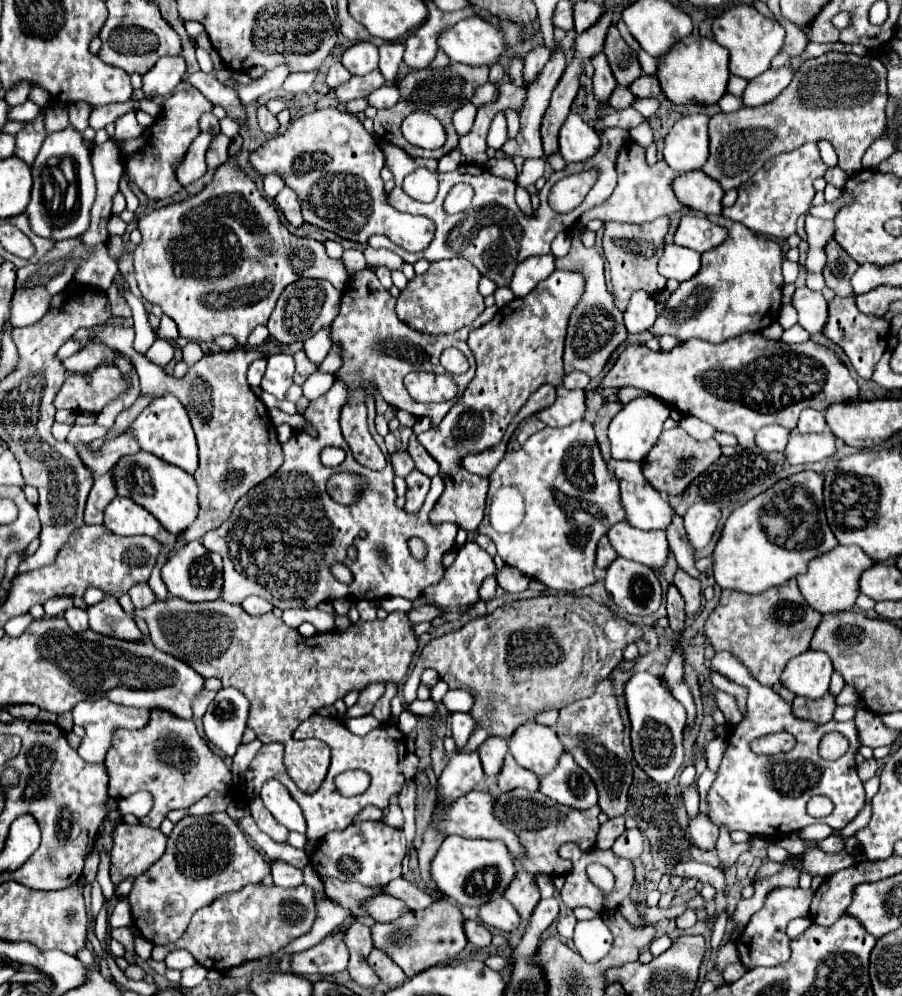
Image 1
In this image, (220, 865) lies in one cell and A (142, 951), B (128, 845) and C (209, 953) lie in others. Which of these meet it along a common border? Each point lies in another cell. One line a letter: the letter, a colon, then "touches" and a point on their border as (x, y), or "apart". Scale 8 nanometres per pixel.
A: touches (146, 938)
B: touches (156, 860)
C: touches (193, 915)

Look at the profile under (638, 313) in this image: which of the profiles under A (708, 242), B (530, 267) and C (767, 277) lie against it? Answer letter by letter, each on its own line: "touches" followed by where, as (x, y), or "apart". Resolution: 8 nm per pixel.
A: apart
B: apart
C: touches (655, 321)

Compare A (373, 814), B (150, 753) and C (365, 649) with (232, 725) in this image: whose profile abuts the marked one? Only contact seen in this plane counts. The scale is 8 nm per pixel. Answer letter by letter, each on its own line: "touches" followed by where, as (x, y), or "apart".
A: apart
B: touches (208, 742)
C: touches (245, 696)

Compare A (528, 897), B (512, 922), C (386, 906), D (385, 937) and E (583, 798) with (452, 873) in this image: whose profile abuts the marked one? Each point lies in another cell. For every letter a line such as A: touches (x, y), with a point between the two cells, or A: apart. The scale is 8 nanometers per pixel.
A: touches (511, 881)
B: touches (491, 900)
C: apart
D: touches (449, 899)
E: apart

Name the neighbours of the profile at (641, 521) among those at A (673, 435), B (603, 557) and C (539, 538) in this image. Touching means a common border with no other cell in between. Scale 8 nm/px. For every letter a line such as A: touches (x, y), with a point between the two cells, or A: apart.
A: touches (649, 482)
B: apart
C: touches (619, 489)

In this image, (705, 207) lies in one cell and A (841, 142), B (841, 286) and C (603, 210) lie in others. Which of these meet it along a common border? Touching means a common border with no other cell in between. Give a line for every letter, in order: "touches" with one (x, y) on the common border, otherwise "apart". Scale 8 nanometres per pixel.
A: touches (714, 179)
B: apart
C: touches (677, 196)

